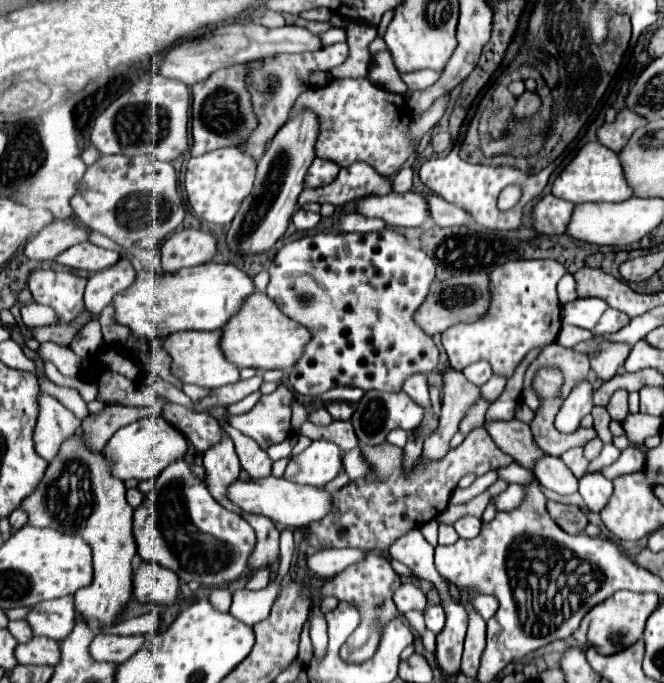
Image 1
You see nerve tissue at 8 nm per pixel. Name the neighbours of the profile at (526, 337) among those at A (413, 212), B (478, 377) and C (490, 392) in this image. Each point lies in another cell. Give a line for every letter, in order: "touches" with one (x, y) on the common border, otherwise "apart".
A: apart
B: touches (480, 359)
C: touches (501, 374)

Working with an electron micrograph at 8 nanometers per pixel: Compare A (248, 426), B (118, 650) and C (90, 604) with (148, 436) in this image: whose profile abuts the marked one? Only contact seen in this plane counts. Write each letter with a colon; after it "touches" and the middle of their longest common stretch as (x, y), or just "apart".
A: apart
B: apart
C: touches (109, 467)

